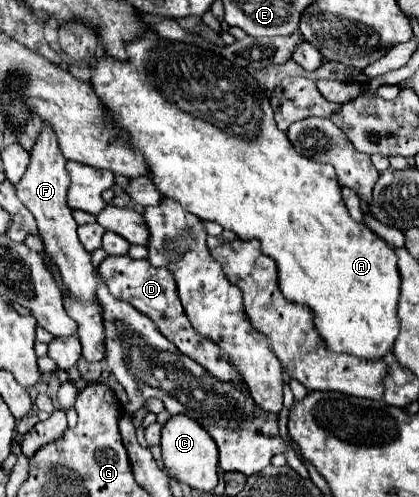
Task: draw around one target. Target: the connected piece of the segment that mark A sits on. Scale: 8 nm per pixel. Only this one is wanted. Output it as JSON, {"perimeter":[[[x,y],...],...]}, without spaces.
{"perimeter":[[[144,33],[140,39],[128,41],[126,43],[126,53],[128,53],[128,61],[120,61],[114,59],[110,55],[104,55],[100,59],[92,61],[92,89],[98,95],[102,107],[106,109],[106,115],[112,119],[114,127],[120,127],[128,133],[130,139],[130,147],[134,147],[136,153],[140,153],[146,163],[148,163],[148,177],[152,179],[154,187],[158,191],[162,191],[164,197],[172,197],[178,203],[182,203],[182,207],[194,215],[198,215],[204,221],[216,221],[220,223],[224,229],[234,231],[238,235],[238,239],[242,241],[250,241],[256,239],[260,241],[260,251],[268,257],[272,257],[278,265],[278,285],[280,291],[284,293],[284,297],[288,301],[294,303],[302,303],[308,305],[314,311],[314,321],[316,321],[316,329],[318,333],[326,339],[328,347],[332,351],[338,353],[350,353],[356,357],[364,357],[364,359],[376,359],[376,357],[384,357],[386,353],[392,351],[394,339],[398,337],[398,317],[396,317],[396,309],[398,309],[398,291],[400,291],[400,275],[398,275],[398,265],[396,265],[396,255],[394,251],[386,245],[384,239],[380,239],[376,233],[372,233],[364,223],[356,223],[350,219],[346,205],[342,201],[340,195],[340,185],[336,181],[336,173],[332,165],[324,165],[324,163],[316,163],[310,161],[302,155],[296,153],[296,149],[292,147],[292,143],[288,141],[286,133],[280,131],[274,123],[274,113],[272,107],[268,103],[268,95],[260,89],[260,85],[256,83],[256,79],[234,67],[234,63],[230,63],[226,57],[218,55],[212,49],[204,49],[200,45],[194,43],[184,43],[184,41],[168,41],[168,39],[160,39],[154,33]]]}

